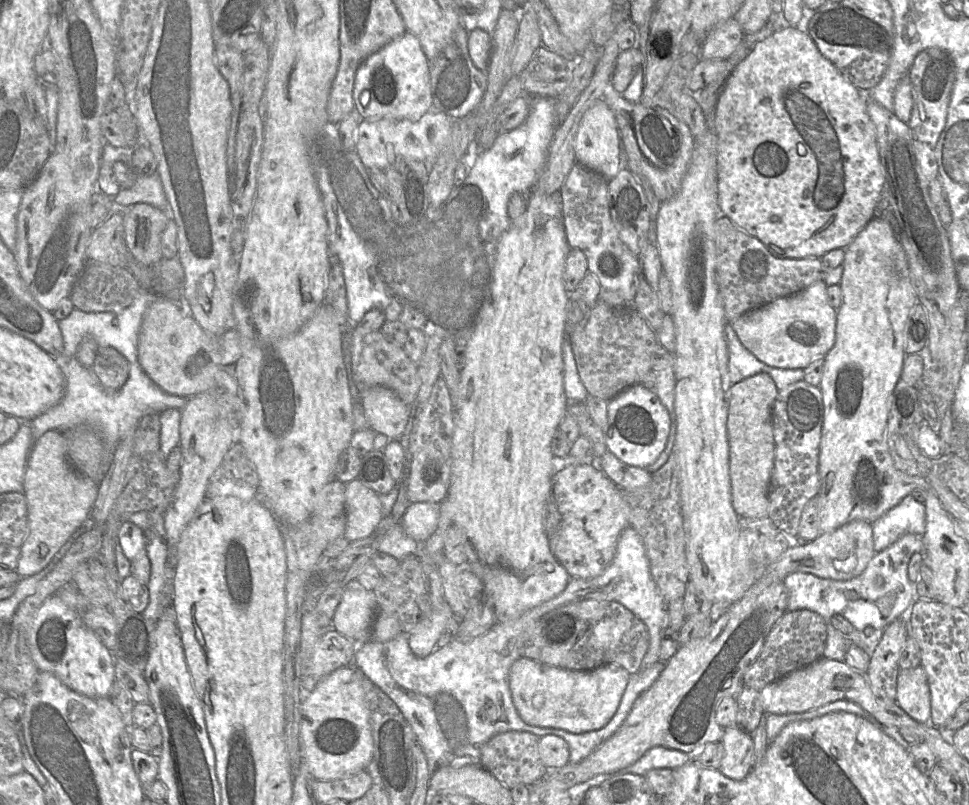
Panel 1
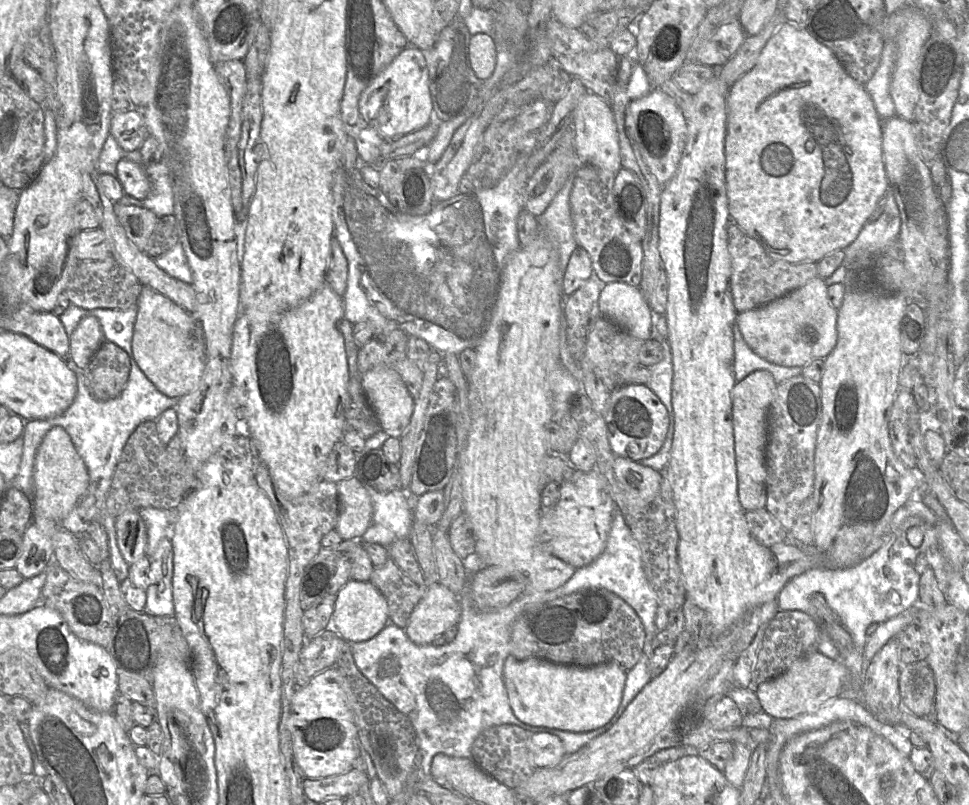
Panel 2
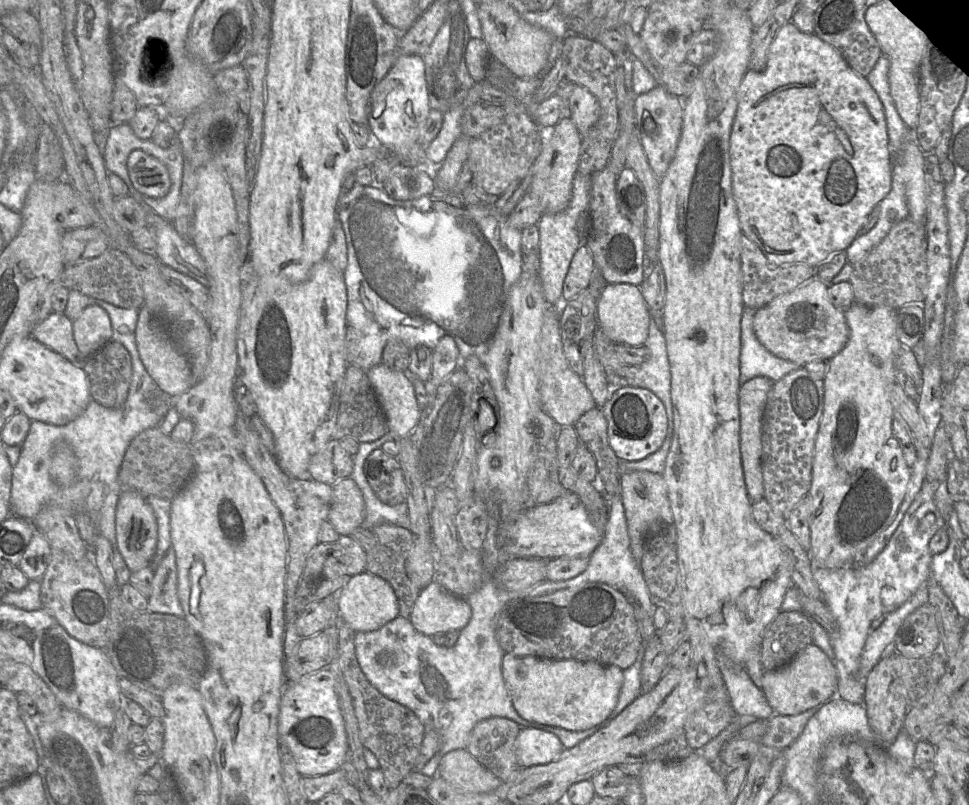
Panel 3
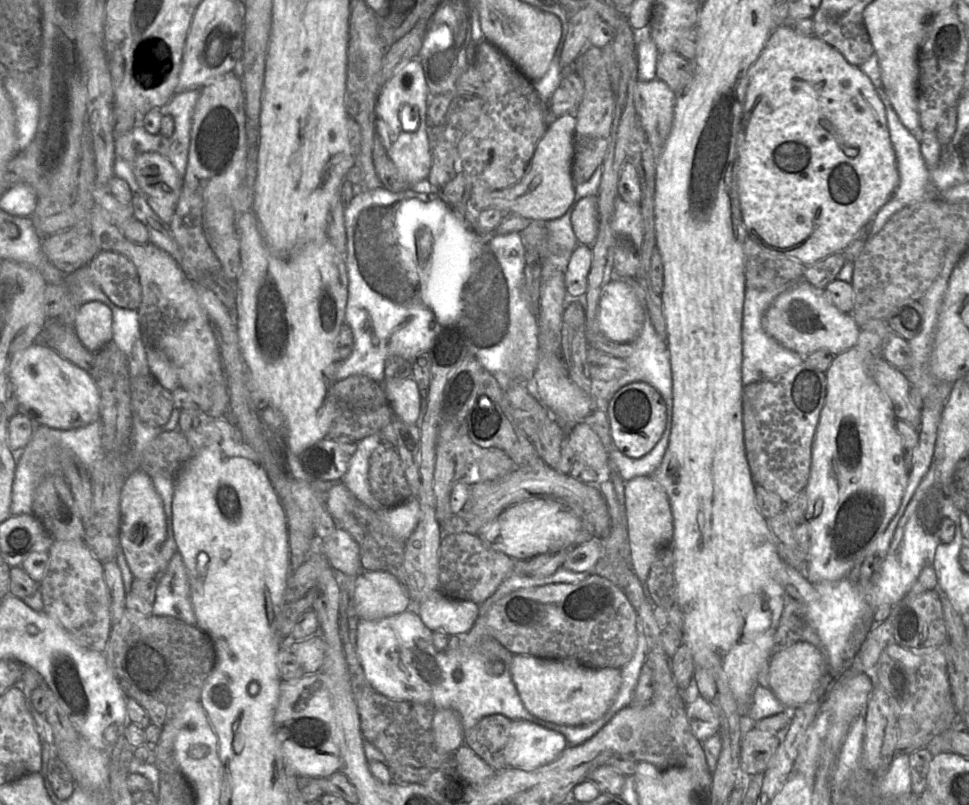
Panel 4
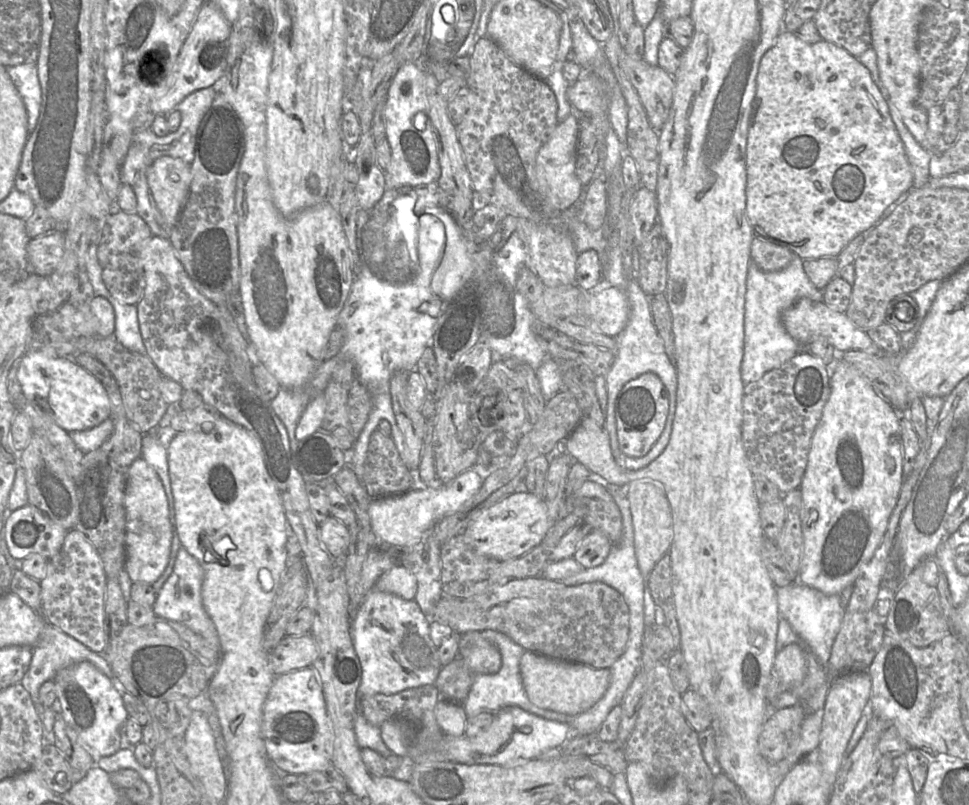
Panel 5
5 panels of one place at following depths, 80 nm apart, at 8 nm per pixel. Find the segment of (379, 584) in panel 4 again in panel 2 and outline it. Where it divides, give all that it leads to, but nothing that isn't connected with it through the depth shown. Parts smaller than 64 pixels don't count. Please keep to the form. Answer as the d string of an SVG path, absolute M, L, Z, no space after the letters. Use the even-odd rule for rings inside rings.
M350 579L337 593L332 627L346 642L367 641L375 637L388 623L387 601L370 581Z

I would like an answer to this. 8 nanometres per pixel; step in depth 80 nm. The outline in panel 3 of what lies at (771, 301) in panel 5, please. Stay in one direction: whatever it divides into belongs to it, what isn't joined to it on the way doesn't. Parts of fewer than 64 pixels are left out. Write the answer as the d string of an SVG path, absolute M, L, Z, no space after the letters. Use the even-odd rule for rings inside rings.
M744 307L741 317L740 377L742 385L756 376L776 382L803 365L781 359L769 352L757 339L753 329L757 309Z

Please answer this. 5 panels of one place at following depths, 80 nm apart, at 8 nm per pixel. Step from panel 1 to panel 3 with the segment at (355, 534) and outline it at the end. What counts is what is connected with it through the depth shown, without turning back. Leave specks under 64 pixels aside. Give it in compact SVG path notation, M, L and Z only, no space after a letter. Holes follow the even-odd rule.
M345 478L332 486L331 507L328 520L341 536L350 536L363 525L365 503L362 492L351 478Z

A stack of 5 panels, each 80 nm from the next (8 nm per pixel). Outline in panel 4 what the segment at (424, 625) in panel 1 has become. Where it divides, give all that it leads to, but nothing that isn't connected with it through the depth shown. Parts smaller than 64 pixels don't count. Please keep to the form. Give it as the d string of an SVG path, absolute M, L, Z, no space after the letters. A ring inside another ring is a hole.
M438 589L416 605L416 611L432 632L463 636L473 627L478 617L478 604L448 597Z

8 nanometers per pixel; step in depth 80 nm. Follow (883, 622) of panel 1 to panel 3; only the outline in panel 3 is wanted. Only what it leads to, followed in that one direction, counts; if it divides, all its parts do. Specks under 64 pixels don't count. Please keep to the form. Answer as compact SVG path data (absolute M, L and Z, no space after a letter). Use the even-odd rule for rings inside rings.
M924 480L886 547L871 563L858 569L828 569L812 564L813 578L839 624L838 632L829 635L803 609L800 602L802 592L797 587L791 585L784 595L781 611L805 613L812 626L813 644L834 662L838 676L837 696L839 698L854 704L862 704L864 683L863 678L858 677L858 668L872 621L882 615L888 615L903 605L923 584L927 583L931 576L932 555L929 543L938 527L935 524L936 516L941 516L934 502L938 487L938 482Z

